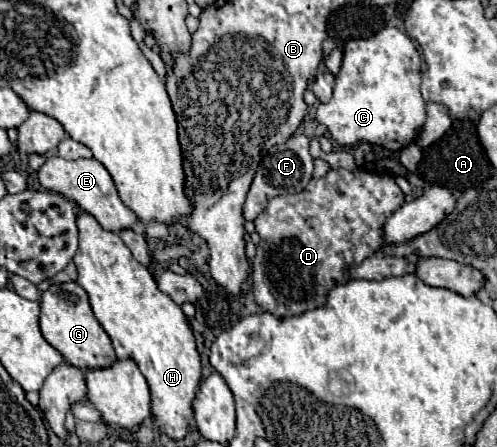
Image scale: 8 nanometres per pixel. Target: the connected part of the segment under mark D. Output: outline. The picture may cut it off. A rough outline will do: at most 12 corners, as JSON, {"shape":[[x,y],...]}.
{"shape":[[330,170],[254,220],[252,292],[324,304],[404,204],[392,174]]}

